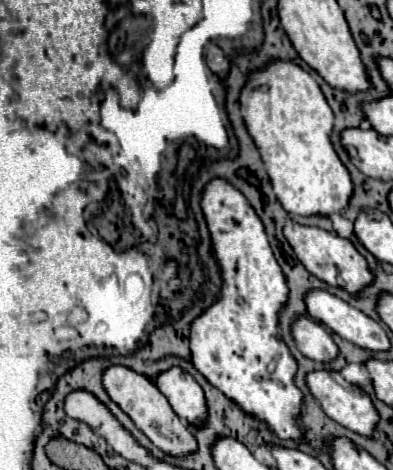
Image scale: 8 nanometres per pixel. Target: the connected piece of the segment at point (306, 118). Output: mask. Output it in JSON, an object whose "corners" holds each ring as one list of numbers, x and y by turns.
{"corners":[[274,62,252,74,240,96,240,112,262,154,274,194,286,212,330,218,348,206,352,178,330,140,334,128,332,108,306,70,294,62]]}

